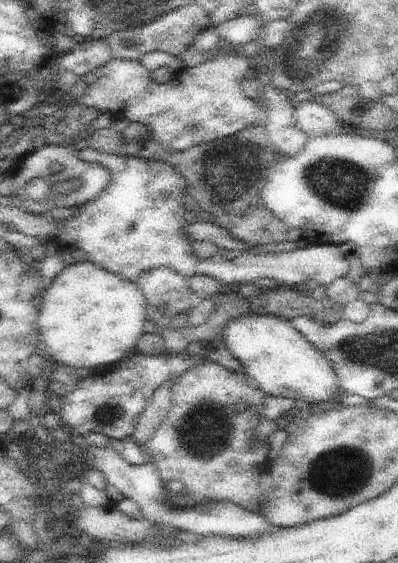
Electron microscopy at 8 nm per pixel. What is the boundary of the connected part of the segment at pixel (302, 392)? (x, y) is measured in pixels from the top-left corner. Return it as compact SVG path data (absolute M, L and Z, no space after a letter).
M250 313L248 317L233 319L225 327L224 343L240 361L250 381L265 395L301 399L315 405L331 399L340 389L330 359L284 318Z

